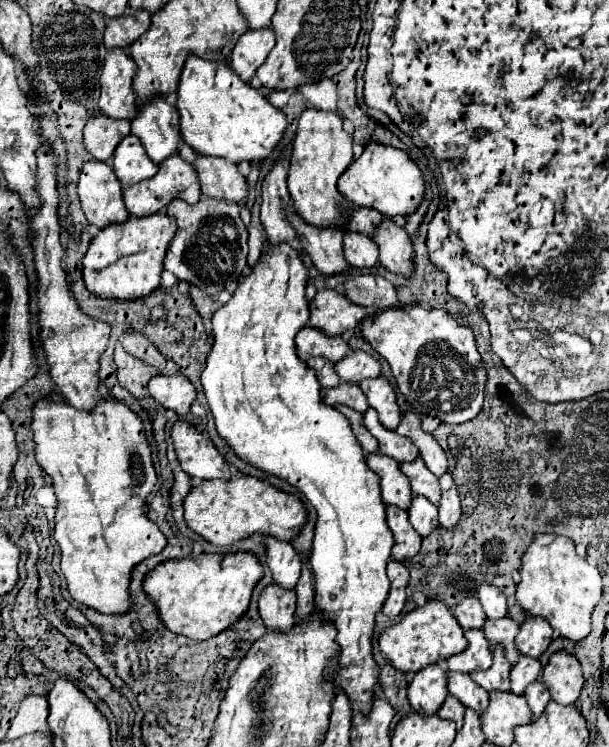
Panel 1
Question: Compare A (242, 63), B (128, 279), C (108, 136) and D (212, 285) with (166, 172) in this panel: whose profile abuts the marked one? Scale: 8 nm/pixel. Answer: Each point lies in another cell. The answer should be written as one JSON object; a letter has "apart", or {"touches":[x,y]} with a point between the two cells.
{"A":"apart","B":{"touches":[147,215]},"C":"apart","D":{"touches":[183,200]}}

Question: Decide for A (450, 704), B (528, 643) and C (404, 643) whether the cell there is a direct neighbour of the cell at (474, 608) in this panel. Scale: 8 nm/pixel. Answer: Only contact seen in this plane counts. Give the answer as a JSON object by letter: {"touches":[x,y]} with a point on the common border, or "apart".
{"A":"apart","B":"apart","C":{"touches":[456,620]}}

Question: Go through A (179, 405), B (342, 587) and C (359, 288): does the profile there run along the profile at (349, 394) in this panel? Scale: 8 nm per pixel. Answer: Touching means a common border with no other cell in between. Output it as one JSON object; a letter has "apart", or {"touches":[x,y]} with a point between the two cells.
{"A":"apart","B":{"touches":[323,401]},"C":"apart"}

